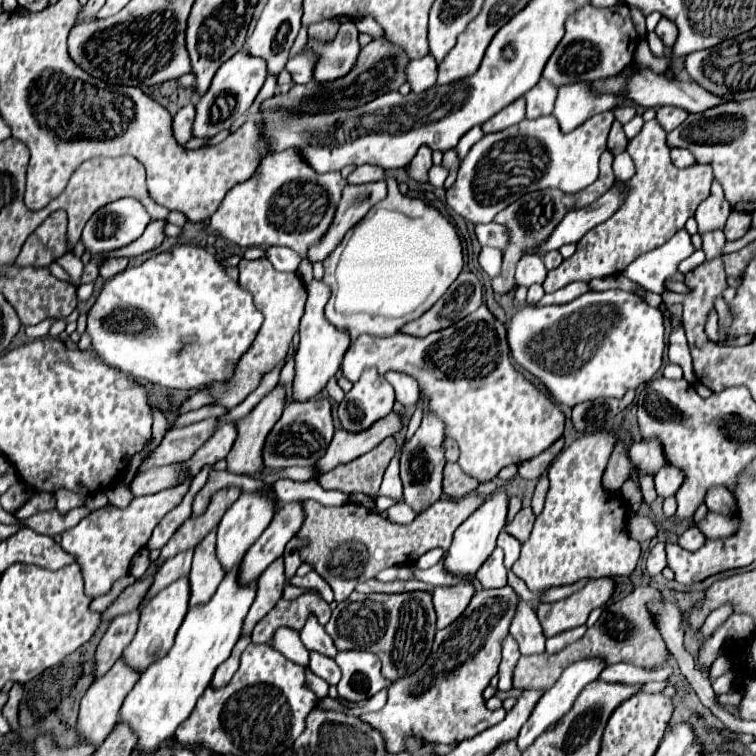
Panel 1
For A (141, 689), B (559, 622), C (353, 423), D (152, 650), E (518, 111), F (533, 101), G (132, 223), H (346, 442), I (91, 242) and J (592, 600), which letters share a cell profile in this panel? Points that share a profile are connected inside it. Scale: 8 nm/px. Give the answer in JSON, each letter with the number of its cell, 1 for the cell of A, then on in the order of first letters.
{"A":1,"B":2,"C":3,"D":4,"E":5,"F":6,"G":7,"H":8,"I":7,"J":2}

